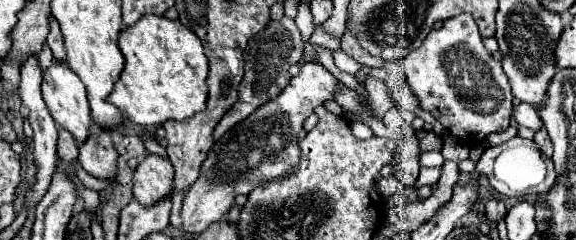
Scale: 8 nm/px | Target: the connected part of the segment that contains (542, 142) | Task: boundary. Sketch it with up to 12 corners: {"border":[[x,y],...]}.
{"border":[[545,129],[535,133],[533,141],[547,157],[553,155],[549,135]]}

